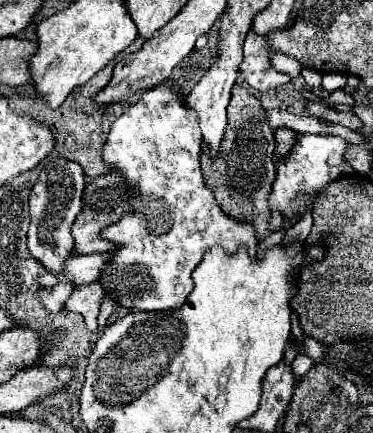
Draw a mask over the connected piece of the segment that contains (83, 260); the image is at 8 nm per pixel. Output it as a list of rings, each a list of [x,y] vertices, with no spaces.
[[[96,253],[96,255],[72,255],[72,259],[66,261],[64,275],[72,279],[72,283],[88,285],[92,281],[100,279],[100,269],[108,263],[110,253]]]

